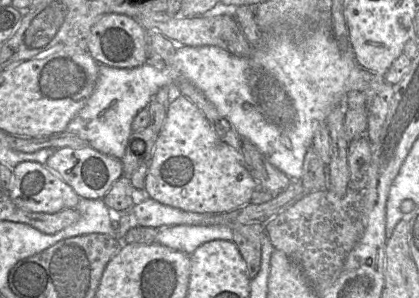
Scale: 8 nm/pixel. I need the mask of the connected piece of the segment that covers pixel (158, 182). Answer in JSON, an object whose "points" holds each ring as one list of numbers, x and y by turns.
{"points":[[174,94,166,107,163,125,157,134,153,155,148,163,144,191,147,197,184,211,221,214,251,203,253,192,259,188,239,153,225,144,200,109,183,94]]}

